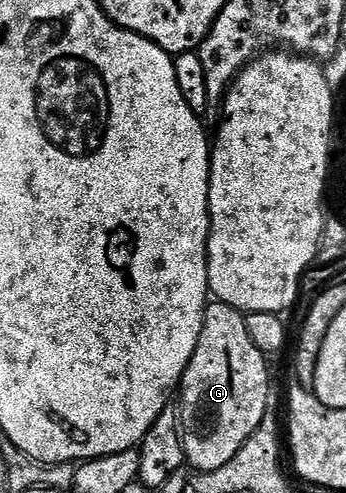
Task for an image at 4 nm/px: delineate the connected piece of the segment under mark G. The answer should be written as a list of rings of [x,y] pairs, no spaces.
[[[213,301],[206,306],[205,316],[203,317],[203,333],[199,333],[199,345],[195,345],[195,353],[191,357],[191,361],[187,365],[187,369],[183,373],[179,384],[179,396],[181,395],[181,405],[179,404],[179,428],[182,443],[182,451],[185,454],[184,462],[192,468],[194,472],[198,471],[214,471],[215,469],[223,469],[223,465],[227,465],[227,461],[231,461],[231,457],[235,457],[235,453],[239,453],[239,449],[249,440],[255,433],[255,429],[260,427],[263,417],[270,410],[269,407],[269,367],[267,364],[267,356],[261,352],[255,345],[255,341],[251,341],[251,333],[247,333],[247,325],[245,324],[245,315],[238,311],[236,307],[227,305],[220,301]]]

